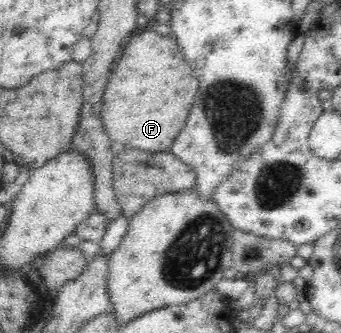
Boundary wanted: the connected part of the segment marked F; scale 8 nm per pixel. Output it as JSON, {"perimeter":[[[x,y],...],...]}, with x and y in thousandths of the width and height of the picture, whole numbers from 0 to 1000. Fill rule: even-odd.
{"perimeter":[[[413,81],[370,123],[323,219],[323,246],[302,282],[296,354],[302,390],[326,426],[355,426],[375,447],[434,456],[493,453],[504,420],[540,384],[551,330],[581,264],[581,234],[557,222],[522,129],[449,87]]]}

